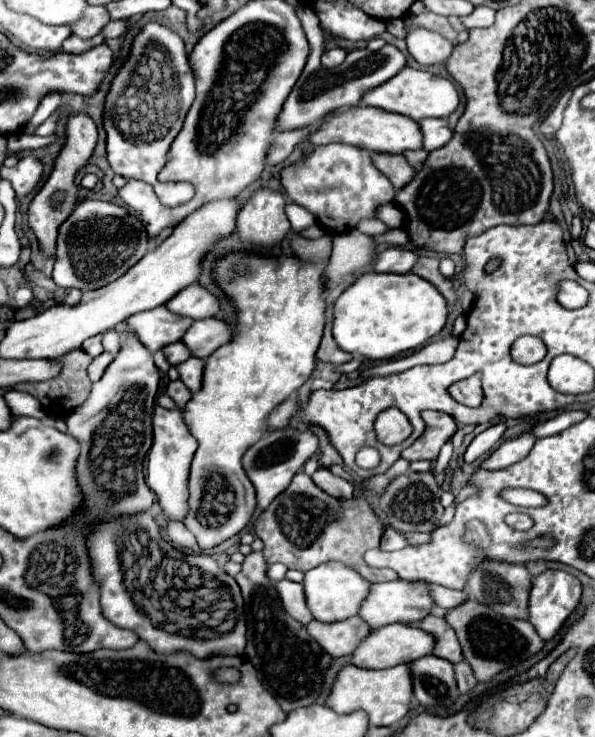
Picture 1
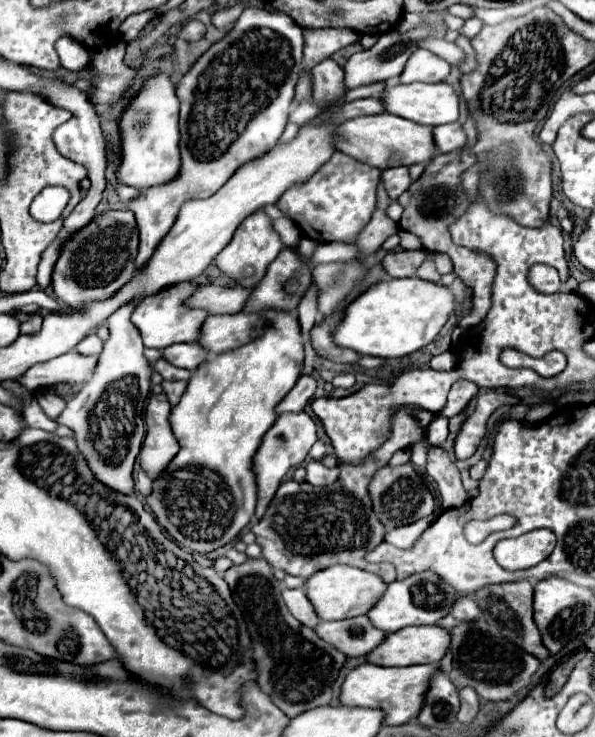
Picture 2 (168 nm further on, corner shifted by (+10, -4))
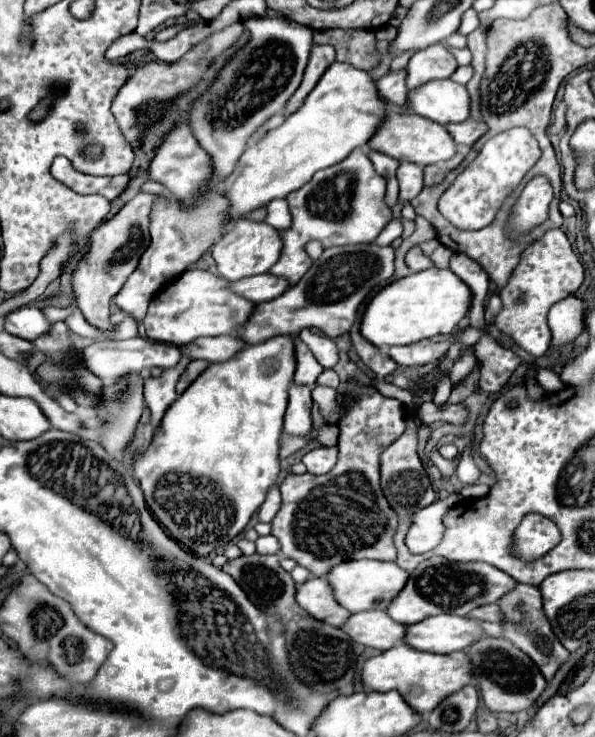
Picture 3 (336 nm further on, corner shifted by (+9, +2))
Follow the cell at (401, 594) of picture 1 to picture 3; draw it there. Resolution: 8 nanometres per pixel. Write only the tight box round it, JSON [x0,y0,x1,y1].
[387,557,517,625]

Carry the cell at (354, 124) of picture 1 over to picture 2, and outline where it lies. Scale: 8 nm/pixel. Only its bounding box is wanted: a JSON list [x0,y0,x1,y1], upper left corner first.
[336,113,436,169]

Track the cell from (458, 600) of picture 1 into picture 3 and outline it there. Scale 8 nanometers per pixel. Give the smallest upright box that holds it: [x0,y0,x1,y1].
[469,605,501,623]

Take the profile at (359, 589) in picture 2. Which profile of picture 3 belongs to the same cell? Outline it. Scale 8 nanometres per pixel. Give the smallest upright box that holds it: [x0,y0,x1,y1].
[327,559,409,613]

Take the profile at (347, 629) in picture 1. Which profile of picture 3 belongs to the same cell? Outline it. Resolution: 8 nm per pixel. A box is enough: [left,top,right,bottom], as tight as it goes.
[341,611,407,651]

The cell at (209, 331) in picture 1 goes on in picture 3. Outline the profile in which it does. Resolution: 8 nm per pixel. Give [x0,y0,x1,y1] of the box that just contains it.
[237,243,395,345]

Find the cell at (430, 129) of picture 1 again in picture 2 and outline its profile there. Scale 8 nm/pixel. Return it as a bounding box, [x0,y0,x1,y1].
[434,123,466,153]

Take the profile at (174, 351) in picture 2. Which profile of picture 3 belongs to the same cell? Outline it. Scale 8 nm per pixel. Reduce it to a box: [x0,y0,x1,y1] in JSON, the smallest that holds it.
[183,335,247,363]

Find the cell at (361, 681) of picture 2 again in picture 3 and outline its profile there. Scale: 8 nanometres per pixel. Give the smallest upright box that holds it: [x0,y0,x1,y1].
[361,643,471,715]

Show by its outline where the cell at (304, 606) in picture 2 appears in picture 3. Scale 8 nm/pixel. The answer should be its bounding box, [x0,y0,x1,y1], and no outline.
[297,577,351,627]

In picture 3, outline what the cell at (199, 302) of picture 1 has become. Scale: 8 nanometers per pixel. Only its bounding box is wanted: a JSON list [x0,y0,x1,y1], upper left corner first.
[229,273,289,303]

